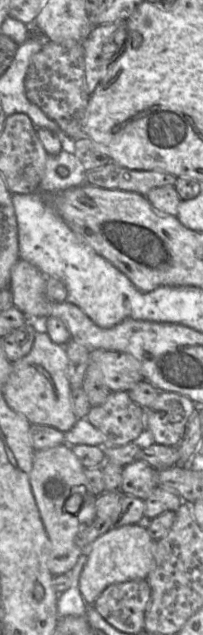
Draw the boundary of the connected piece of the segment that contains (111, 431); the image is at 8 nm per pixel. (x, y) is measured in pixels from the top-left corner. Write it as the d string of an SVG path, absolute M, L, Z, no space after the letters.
M126 391L111 392L101 405L91 407L85 418L101 431L109 446L140 442L146 436L144 408L136 404Z

